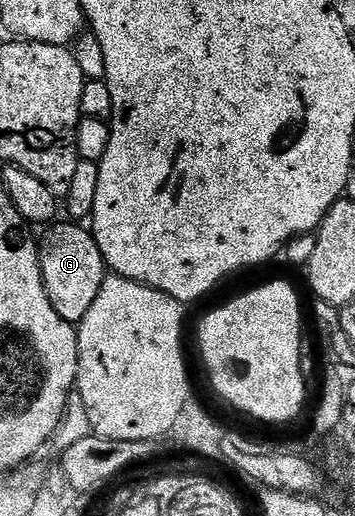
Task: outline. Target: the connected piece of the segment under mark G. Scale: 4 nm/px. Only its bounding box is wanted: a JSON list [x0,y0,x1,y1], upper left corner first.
[39,220,106,324]

